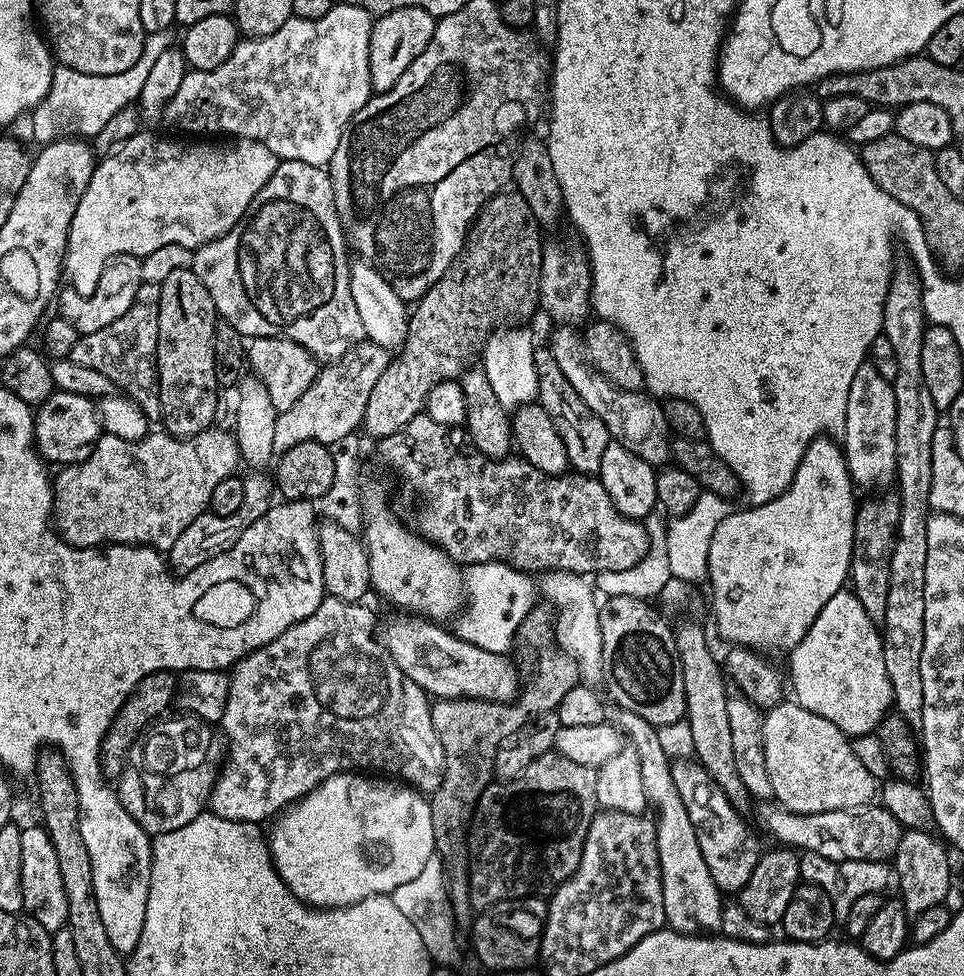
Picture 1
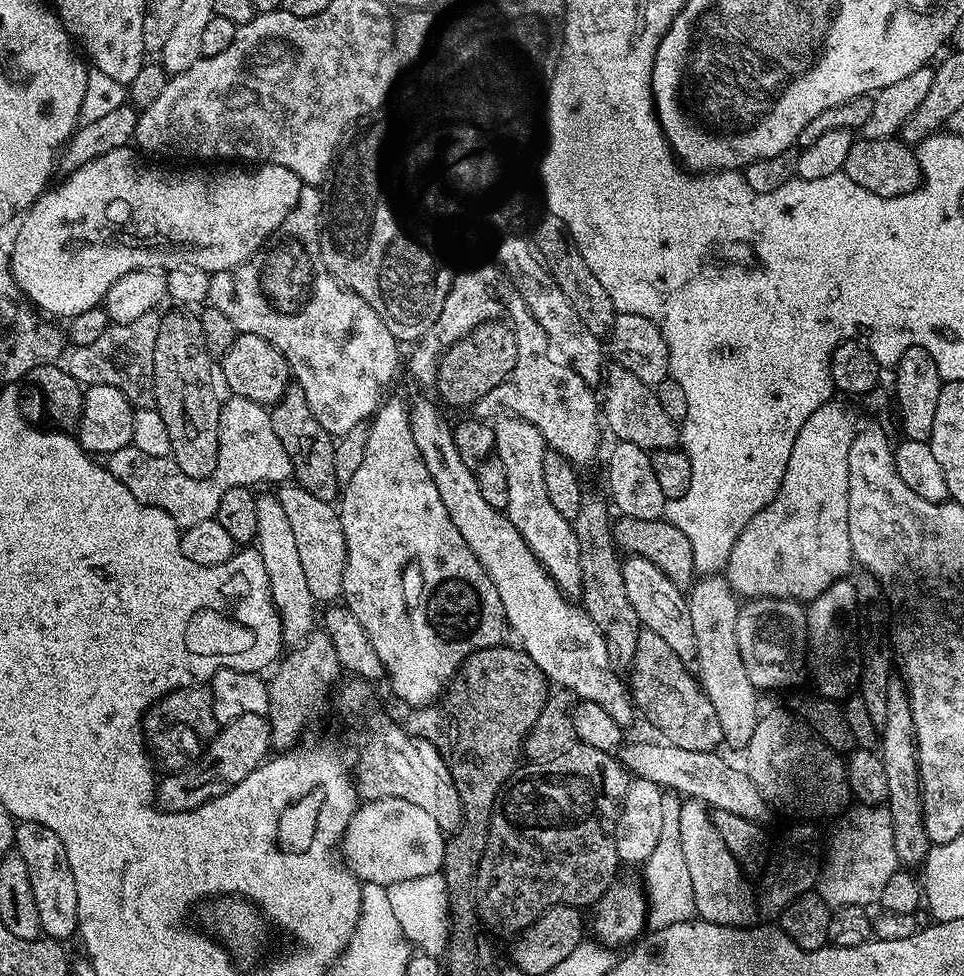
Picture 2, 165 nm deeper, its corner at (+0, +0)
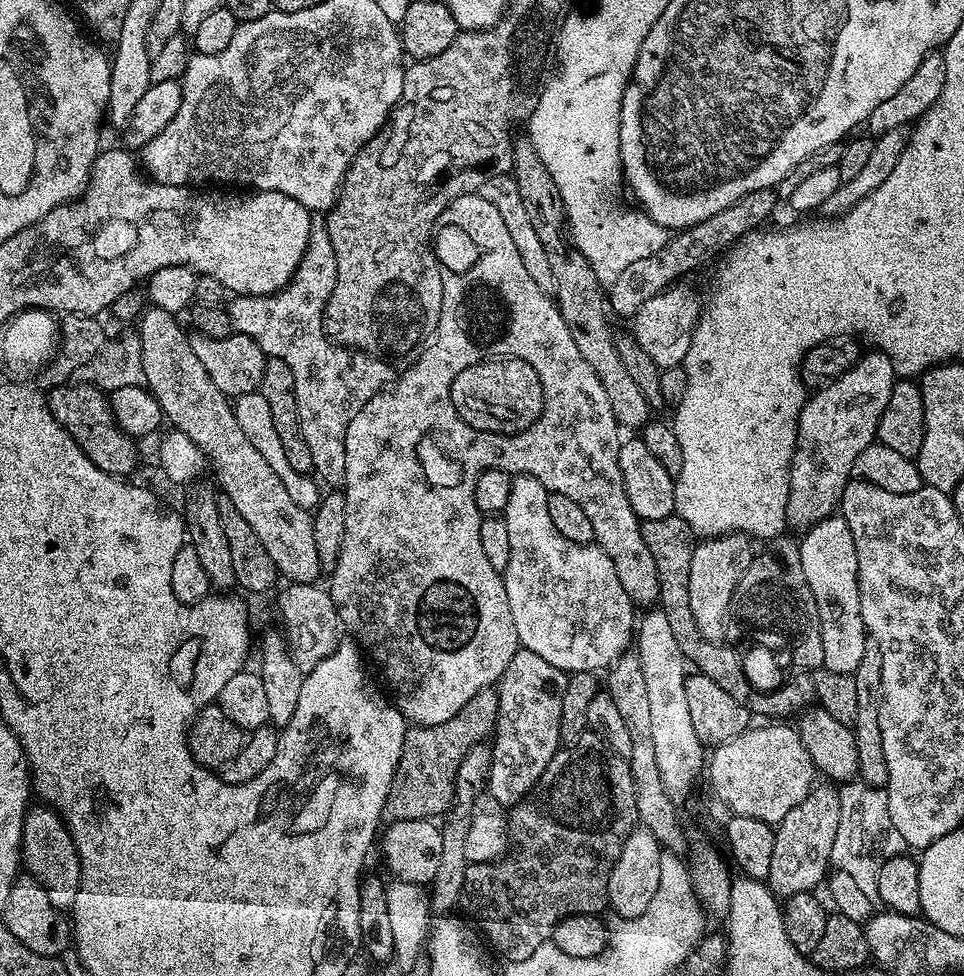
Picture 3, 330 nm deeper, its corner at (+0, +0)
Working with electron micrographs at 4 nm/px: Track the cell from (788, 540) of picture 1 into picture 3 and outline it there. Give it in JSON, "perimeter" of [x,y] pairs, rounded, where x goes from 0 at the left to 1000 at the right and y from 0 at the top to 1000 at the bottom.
{"perimeter":[[[900,359],[878,383],[863,393],[845,399],[835,409],[828,428],[820,486],[822,501],[815,518],[818,542],[837,543],[870,522],[880,493],[885,491],[886,469],[909,451],[915,420],[919,420],[919,412],[923,412],[923,400],[930,388],[923,367],[912,359]]]}

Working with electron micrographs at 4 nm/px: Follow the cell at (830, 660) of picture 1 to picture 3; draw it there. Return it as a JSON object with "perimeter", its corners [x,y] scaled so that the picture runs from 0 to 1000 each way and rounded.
{"perimeter":[[[864,527],[842,538],[831,549],[834,550],[829,550],[828,556],[832,588],[836,588],[836,596],[840,596],[840,605],[849,621],[855,683],[870,689],[887,690],[890,678],[894,678],[894,666],[898,666],[898,644],[894,637],[892,601],[890,600],[890,564],[886,564],[886,551],[882,548],[882,539],[878,539],[874,529]]]}

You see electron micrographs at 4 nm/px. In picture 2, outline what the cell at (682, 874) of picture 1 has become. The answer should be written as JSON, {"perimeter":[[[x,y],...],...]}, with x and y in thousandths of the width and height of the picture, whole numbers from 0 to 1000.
{"perimeter":[[[436,414],[433,418],[426,419],[423,431],[425,432],[425,441],[429,445],[429,455],[434,457],[434,463],[438,465],[438,473],[442,473],[442,482],[446,482],[446,490],[450,490],[450,498],[454,502],[454,510],[459,510],[459,518],[463,518],[463,527],[467,527],[467,535],[471,535],[471,539],[475,539],[475,547],[479,547],[479,551],[483,551],[483,559],[488,559],[488,564],[492,564],[492,572],[496,572],[498,579],[508,588],[508,592],[512,596],[512,600],[517,605],[517,613],[521,613],[521,621],[523,622],[523,634],[526,642],[536,652],[538,663],[543,664],[544,670],[553,676],[564,688],[570,698],[575,699],[577,705],[586,705],[593,709],[594,714],[602,717],[611,717],[612,719],[620,719],[620,723],[624,723],[624,727],[629,727],[629,732],[633,732],[633,736],[637,736],[637,740],[641,740],[644,744],[651,744],[656,738],[656,730],[658,734],[658,722],[655,712],[649,706],[648,700],[641,694],[640,685],[635,683],[633,672],[629,670],[629,658],[624,658],[624,650],[620,645],[620,641],[616,641],[616,637],[611,633],[605,622],[592,619],[590,612],[581,606],[581,601],[575,597],[567,584],[556,574],[556,570],[550,564],[550,559],[546,559],[546,555],[541,551],[541,547],[537,547],[534,539],[528,535],[526,528],[520,522],[508,518],[508,514],[504,514],[504,510],[500,510],[500,502],[496,502],[496,494],[494,493],[494,485],[491,481],[483,477],[483,473],[479,473],[479,465],[475,465],[475,457],[471,457],[469,452],[469,439],[461,436],[461,430],[456,427],[456,422],[448,414]]]}

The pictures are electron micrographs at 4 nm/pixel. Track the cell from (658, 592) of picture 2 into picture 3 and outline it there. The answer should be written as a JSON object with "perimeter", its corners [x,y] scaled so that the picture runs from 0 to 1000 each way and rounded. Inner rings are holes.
{"perimeter":[[[497,199],[471,203],[471,207],[467,207],[463,215],[459,215],[459,219],[452,224],[448,254],[452,258],[452,267],[457,273],[456,280],[459,281],[459,322],[452,335],[452,342],[440,356],[438,364],[428,373],[422,374],[416,380],[419,381],[416,385],[414,382],[410,392],[388,408],[384,408],[384,412],[380,412],[380,416],[376,416],[376,420],[367,424],[363,436],[359,436],[359,486],[355,497],[359,510],[359,547],[355,551],[355,564],[351,568],[351,576],[342,583],[344,598],[339,599],[340,608],[344,611],[349,627],[353,631],[354,640],[359,644],[360,651],[362,648],[366,652],[362,653],[381,671],[383,668],[398,683],[398,693],[407,704],[406,712],[409,714],[411,724],[424,743],[437,746],[467,740],[467,736],[471,736],[471,732],[475,732],[475,727],[479,727],[479,723],[483,723],[488,715],[492,715],[492,711],[496,711],[501,705],[510,705],[518,698],[525,682],[529,682],[529,674],[533,674],[533,670],[540,664],[537,645],[533,645],[533,629],[529,629],[529,613],[525,613],[523,591],[520,587],[507,583],[504,578],[504,568],[500,564],[500,547],[498,546],[500,526],[492,514],[492,498],[504,480],[522,480],[540,488],[553,488],[558,490],[558,494],[562,494],[562,498],[566,498],[570,504],[587,506],[587,510],[600,514],[600,518],[608,523],[616,539],[617,556],[631,569],[633,576],[637,576],[637,584],[641,584],[641,596],[645,596],[645,605],[649,605],[657,620],[676,621],[687,611],[687,595],[683,588],[683,580],[678,576],[678,571],[674,569],[670,554],[666,551],[664,542],[666,534],[658,527],[658,518],[654,518],[654,510],[649,510],[649,494],[645,494],[645,477],[641,477],[645,440],[639,433],[637,420],[633,420],[633,408],[629,408],[629,399],[624,397],[620,383],[612,379],[612,371],[604,367],[595,346],[591,346],[591,338],[583,326],[576,306],[570,300],[563,299],[558,289],[554,289],[554,285],[550,285],[546,272],[541,269],[541,260],[537,260],[533,248],[529,245],[529,236],[525,236],[517,215],[513,211],[508,211],[508,207],[504,207],[504,203],[500,203]],[[516,367],[534,367],[547,373],[556,374],[556,382],[564,397],[564,419],[556,433],[544,443],[534,445],[497,443],[495,439],[489,439],[471,420],[469,411],[471,387],[475,387],[475,383],[479,383],[483,375],[492,375],[501,369]]]}

